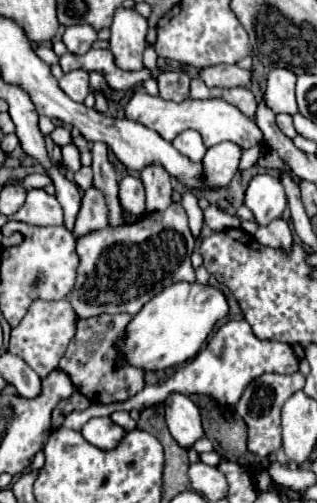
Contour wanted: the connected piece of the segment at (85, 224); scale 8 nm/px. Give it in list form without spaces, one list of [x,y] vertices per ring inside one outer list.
[[[95,187],[87,189],[83,195],[83,203],[81,203],[81,211],[77,215],[77,223],[73,229],[73,237],[85,237],[93,231],[105,229],[107,227],[107,215],[105,215],[105,199],[101,195],[101,191],[97,191]]]

